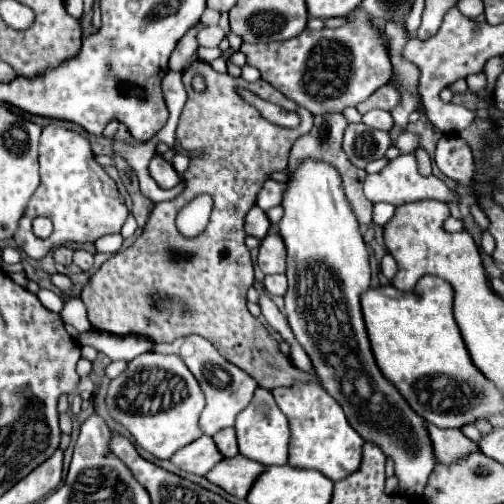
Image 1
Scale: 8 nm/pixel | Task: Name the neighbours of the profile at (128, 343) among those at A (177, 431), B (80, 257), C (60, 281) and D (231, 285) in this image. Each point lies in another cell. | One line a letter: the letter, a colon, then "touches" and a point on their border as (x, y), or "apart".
A: touches (140, 354)
B: apart
C: apart
D: touches (124, 335)

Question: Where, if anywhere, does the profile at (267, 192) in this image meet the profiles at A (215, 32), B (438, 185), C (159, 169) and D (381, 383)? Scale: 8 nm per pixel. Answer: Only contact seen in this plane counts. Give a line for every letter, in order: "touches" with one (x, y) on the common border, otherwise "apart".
A: apart
B: apart
C: apart
D: touches (284, 192)

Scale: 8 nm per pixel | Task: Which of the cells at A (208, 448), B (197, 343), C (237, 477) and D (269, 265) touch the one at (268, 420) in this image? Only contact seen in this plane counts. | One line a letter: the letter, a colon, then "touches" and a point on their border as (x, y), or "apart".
A: apart
B: touches (246, 406)
C: touches (252, 460)
D: apart

